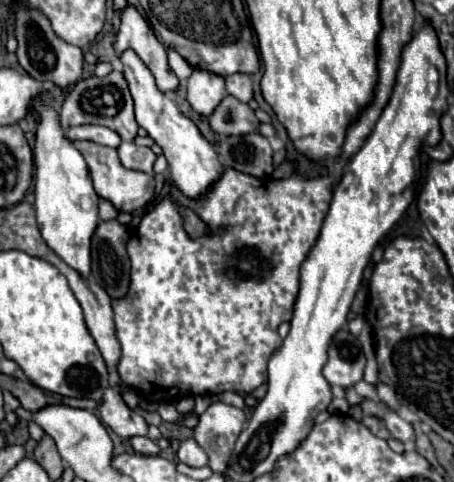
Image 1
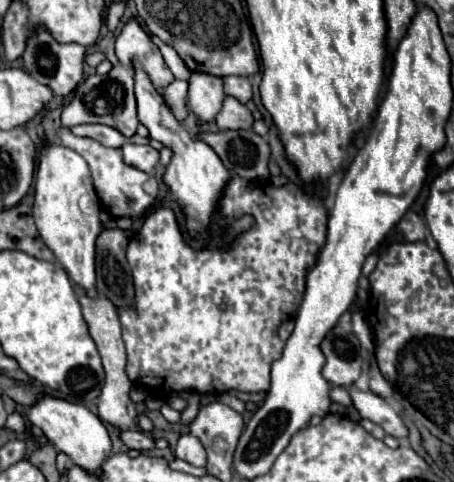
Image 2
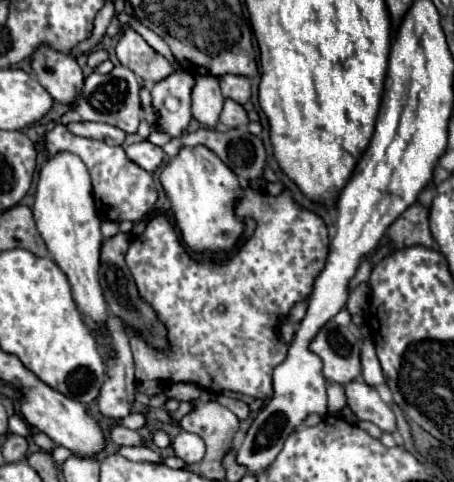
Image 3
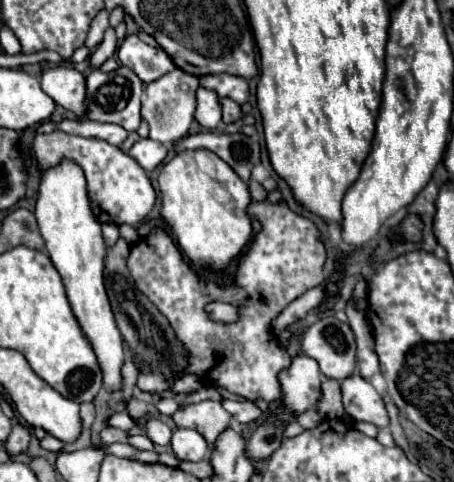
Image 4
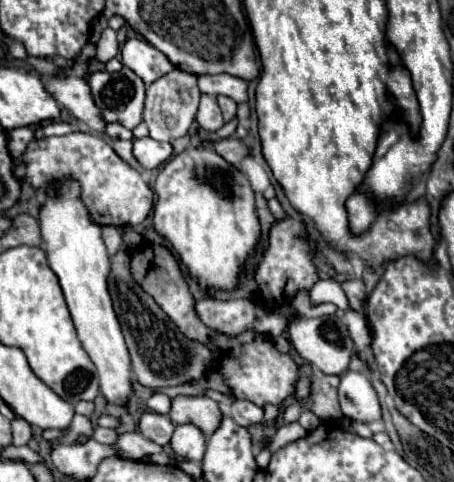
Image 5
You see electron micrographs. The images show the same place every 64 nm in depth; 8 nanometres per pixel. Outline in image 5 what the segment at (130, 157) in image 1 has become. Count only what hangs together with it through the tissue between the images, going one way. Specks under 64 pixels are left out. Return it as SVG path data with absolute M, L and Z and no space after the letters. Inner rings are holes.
M140 138L140 140L134 140L134 156L144 168L152 170L172 156L172 144L156 142L152 138Z

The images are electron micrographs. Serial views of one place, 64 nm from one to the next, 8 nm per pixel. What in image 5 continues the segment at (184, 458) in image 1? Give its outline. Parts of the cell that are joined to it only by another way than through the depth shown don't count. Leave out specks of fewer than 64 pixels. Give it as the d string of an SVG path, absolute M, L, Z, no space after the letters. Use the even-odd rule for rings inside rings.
M194 424L176 426L172 442L170 442L176 458L186 458L186 460L194 460L194 462L202 460L204 444L206 444L206 438L200 432L200 428L196 428Z

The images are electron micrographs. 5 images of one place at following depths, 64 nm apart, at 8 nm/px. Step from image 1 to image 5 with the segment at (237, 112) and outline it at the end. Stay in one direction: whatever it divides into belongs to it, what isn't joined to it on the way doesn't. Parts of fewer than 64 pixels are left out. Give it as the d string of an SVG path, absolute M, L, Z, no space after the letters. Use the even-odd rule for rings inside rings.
M216 96L216 102L224 114L224 122L230 122L236 116L236 102L228 96Z

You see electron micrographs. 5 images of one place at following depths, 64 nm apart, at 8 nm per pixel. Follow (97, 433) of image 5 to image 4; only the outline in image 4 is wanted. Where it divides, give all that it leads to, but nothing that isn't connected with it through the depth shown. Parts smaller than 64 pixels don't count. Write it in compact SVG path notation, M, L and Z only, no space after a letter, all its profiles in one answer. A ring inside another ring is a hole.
M104 428L104 430L100 432L100 440L102 440L104 444L112 444L112 442L126 442L126 436L128 436L128 432L118 430L118 428Z

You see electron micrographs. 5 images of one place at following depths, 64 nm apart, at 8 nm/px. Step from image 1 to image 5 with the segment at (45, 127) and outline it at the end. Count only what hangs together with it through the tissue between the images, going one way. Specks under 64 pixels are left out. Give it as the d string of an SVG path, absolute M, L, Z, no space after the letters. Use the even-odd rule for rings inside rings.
M62 182L56 186L56 190L58 198L46 198L40 210L40 230L42 240L46 242L48 266L60 280L78 340L82 342L82 348L98 368L100 390L104 398L116 406L128 406L130 396L134 392L132 360L108 292L110 258L106 254L100 226L92 224L88 210L80 200L80 186L76 182Z

